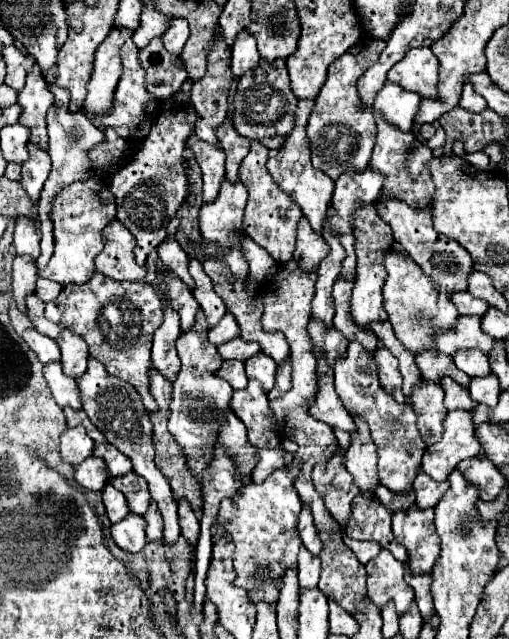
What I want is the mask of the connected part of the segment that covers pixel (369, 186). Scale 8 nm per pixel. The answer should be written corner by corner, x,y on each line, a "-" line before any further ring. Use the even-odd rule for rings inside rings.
346,171
336,179
336,189
332,205
336,215
330,219
332,227
338,229
340,241
346,249
346,259
342,263
342,277
350,279
356,273
356,255
354,255
354,235
352,235
352,213
362,205
372,205
378,199
382,189
382,173
370,171

